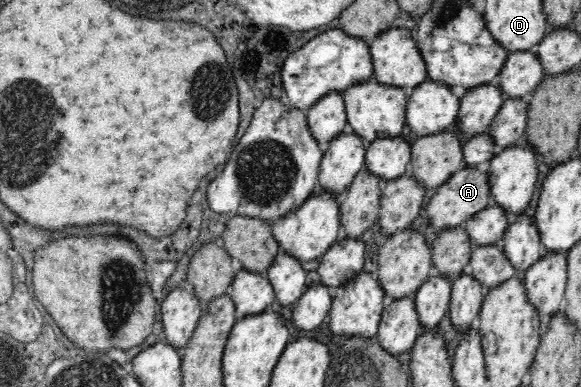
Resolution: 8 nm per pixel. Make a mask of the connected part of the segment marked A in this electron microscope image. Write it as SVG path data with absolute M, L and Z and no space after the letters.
M464 168L456 175L452 175L452 179L446 185L442 185L438 191L435 191L426 207L426 213L429 223L440 230L438 233L442 233L442 231L462 228L464 223L493 204L494 198L491 197L489 176L485 170Z

